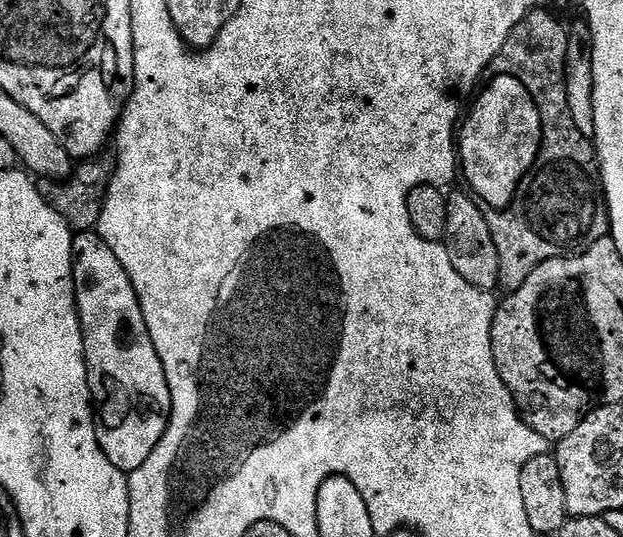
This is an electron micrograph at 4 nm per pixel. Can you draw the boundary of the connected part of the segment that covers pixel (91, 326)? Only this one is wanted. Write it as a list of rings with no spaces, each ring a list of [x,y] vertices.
[[[96,231],[77,233],[74,236],[73,283],[77,286],[77,314],[85,340],[89,396],[93,399],[95,413],[99,418],[101,446],[107,459],[111,459],[115,467],[128,475],[147,463],[151,451],[159,447],[159,439],[163,439],[169,426],[171,391],[167,387],[167,375],[163,371],[159,351],[155,351],[155,343],[151,343],[135,287],[123,263],[115,259],[115,251],[107,247],[101,234]]]

